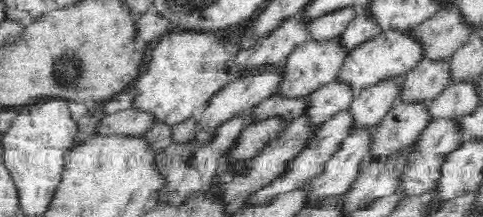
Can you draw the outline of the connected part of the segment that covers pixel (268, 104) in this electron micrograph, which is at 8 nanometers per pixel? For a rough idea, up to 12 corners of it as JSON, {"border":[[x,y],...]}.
{"border":[[273,94],[251,110],[255,120],[306,115],[309,96]]}

